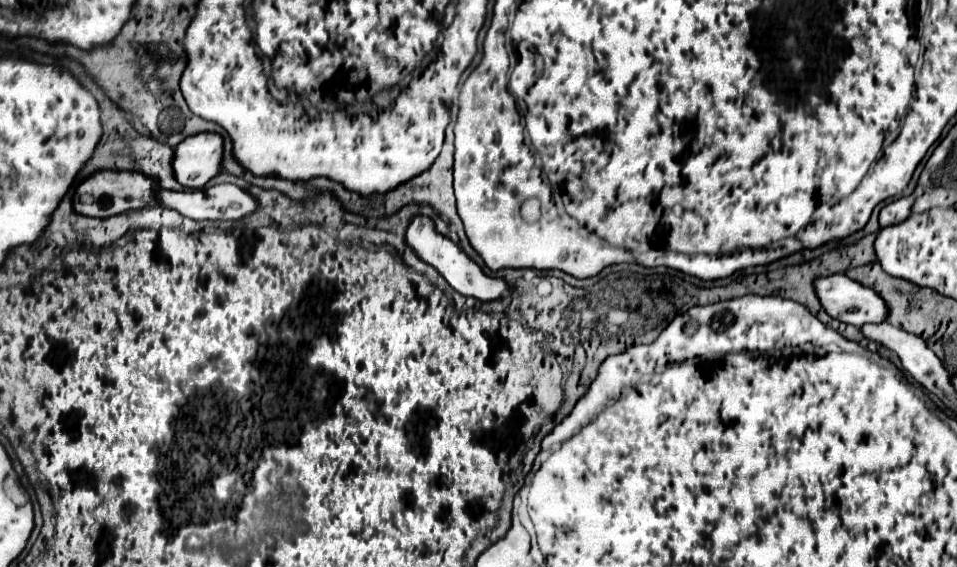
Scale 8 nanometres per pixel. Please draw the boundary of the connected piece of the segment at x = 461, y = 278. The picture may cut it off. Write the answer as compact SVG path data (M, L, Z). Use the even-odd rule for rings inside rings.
M415 217L415 219L409 223L405 237L407 237L409 247L411 247L413 251L417 251L417 255L419 255L423 261L431 263L431 265L445 277L445 281L447 281L457 293L461 293L461 295L465 295L465 297L475 297L475 299L479 299L479 301L497 301L497 299L505 297L505 293L513 293L513 287L511 287L505 279L487 277L487 275L479 269L479 265L473 263L453 241L449 241L449 239L443 237L443 235L439 235L439 233L435 231L435 225L433 225L433 221L431 221L429 217Z

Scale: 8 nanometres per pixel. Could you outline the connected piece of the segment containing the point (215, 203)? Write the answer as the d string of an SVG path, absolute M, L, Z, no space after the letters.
M215 185L215 187L203 187L203 189L195 189L195 191L165 191L165 189L157 189L155 191L155 199L161 207L165 209L175 209L181 215L189 217L189 219L239 219L249 215L255 207L257 201L243 189L239 189L237 185Z

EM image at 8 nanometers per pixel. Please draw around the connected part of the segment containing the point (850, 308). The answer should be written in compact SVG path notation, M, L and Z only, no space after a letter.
M847 275L819 279L819 283L815 283L815 289L825 311L837 321L855 327L887 321L889 309L885 301L875 291L861 283L855 283Z

